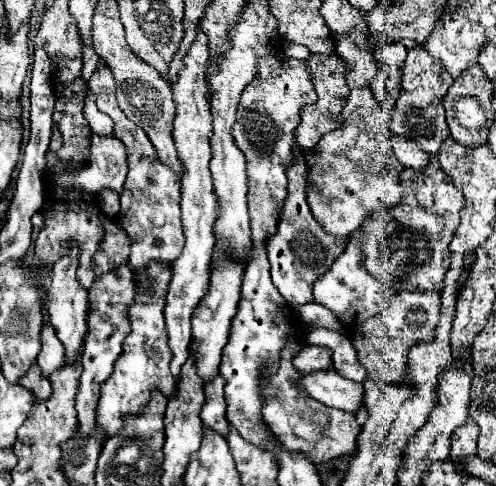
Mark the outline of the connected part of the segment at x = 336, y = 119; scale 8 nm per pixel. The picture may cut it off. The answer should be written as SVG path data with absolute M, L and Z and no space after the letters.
M311 55L311 59L307 61L307 67L313 73L313 85L317 91L317 103L309 105L303 109L301 113L301 125L295 131L295 141L297 147L301 149L301 153L307 153L309 149L313 149L319 139L329 133L331 129L341 129L341 109L345 107L345 101L349 97L349 87L343 75L343 63L339 57L327 57L327 55Z

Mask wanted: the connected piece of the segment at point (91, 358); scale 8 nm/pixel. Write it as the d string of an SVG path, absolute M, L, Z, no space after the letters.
M127 265L103 275L93 287L89 289L89 335L85 337L85 347L81 355L81 379L79 379L79 391L77 391L77 417L79 417L79 427L83 433L89 433L95 425L95 407L97 407L97 397L101 383L113 373L113 363L121 355L121 345L125 335L129 333L129 319L127 319L127 309L129 303L135 297L135 283L133 283L133 273Z

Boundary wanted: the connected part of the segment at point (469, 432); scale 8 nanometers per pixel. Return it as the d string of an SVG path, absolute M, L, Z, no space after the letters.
M469 419L451 437L451 459L453 459L455 467L461 469L457 459L467 457L467 455L475 455L475 453L477 453L477 423L473 419Z

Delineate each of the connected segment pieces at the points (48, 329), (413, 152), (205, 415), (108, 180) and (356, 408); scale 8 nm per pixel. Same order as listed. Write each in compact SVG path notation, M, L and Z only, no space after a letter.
M45 325L41 331L41 353L37 357L39 367L43 369L45 377L65 365L65 347L57 341L57 333L53 333L53 325Z
M393 135L391 141L393 141L393 153L401 161L403 167L409 167L409 169L425 169L425 165L429 165L429 161L431 161L429 153L425 153L423 149L419 149L409 139L395 137Z
M221 373L217 377L213 377L213 381L209 381L209 385L205 385L205 403L201 407L201 421L215 429L221 435L227 435L229 431L229 423L225 421L225 381L221 381Z
M91 137L91 159L89 167L81 171L65 171L51 175L55 185L63 189L83 189L91 193L99 193L109 187L121 193L125 177L127 177L127 161L125 147L119 145L117 137Z
M333 369L301 377L299 387L327 407L337 407L353 415L363 409L363 383L343 379Z

